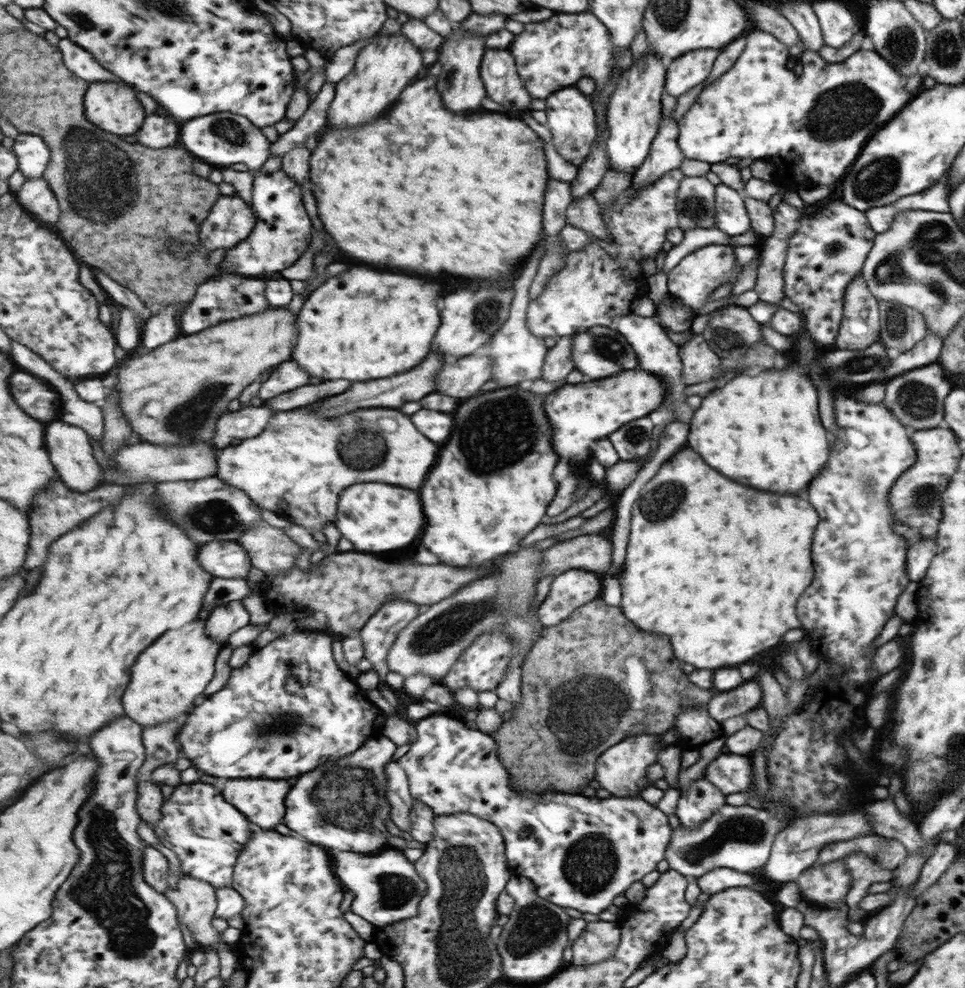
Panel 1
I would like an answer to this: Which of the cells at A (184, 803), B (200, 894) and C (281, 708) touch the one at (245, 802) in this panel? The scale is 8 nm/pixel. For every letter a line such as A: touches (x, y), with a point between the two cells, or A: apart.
A: touches (238, 808)
B: apart
C: touches (258, 778)

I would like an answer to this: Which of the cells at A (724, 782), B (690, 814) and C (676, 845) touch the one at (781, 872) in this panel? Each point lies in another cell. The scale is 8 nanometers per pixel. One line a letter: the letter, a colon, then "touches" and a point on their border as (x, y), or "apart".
A: apart
B: apart
C: touches (769, 849)

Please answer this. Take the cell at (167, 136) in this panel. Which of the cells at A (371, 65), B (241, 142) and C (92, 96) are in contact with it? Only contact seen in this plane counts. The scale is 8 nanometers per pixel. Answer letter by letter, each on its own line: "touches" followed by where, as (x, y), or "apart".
A: apart
B: touches (180, 129)
C: touches (141, 127)

